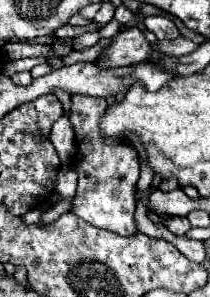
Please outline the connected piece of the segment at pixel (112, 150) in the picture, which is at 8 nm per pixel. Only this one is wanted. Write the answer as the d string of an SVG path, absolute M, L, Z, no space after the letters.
M71 96L69 120L77 134L79 156L75 162L79 174L79 188L73 200L73 210L85 222L115 232L119 236L131 236L137 232L133 212L137 206L135 186L139 180L139 156L131 144L111 144L99 136L99 120L105 112L105 98Z

